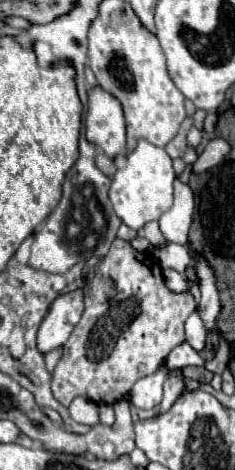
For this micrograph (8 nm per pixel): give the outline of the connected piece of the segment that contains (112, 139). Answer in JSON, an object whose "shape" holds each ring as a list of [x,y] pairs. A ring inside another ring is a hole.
{"shape":[[[100,86],[88,92],[86,138],[108,158],[126,154],[126,124],[120,102]]]}

